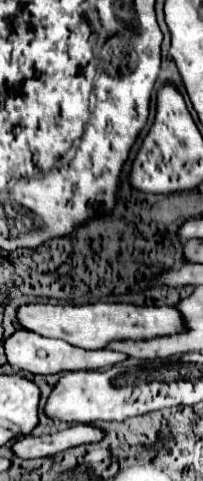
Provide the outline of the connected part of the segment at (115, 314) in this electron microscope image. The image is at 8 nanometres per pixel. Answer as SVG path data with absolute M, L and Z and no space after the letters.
M28 303L18 307L16 319L26 331L62 339L82 349L104 349L112 339L152 339L184 329L182 315L174 307L140 307L132 303L88 303L78 307Z

